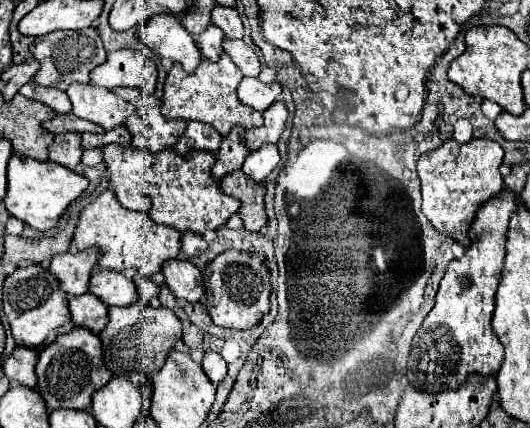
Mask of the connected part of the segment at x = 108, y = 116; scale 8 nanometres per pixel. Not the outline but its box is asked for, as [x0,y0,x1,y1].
[66,83,134,129]

